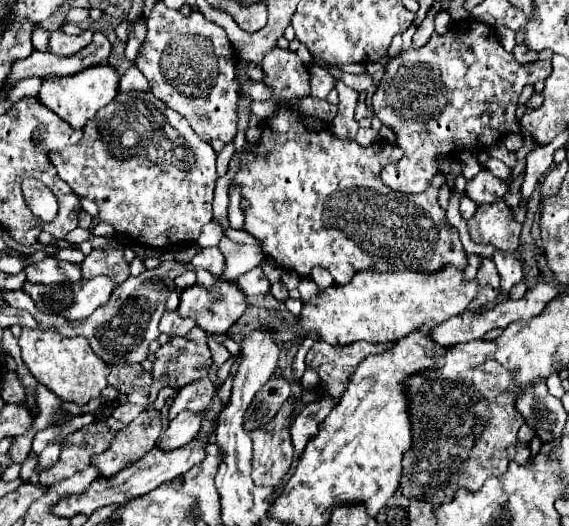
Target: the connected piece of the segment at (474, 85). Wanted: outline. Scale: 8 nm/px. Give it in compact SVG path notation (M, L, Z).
M461 20L461 26L451 26L445 34L433 34L429 42L421 48L411 48L387 62L383 80L377 86L377 92L373 94L371 108L373 114L393 130L397 138L397 146L403 150L403 158L381 170L381 180L399 192L407 194L419 194L429 188L435 174L439 174L439 160L443 156L459 154L463 150L473 154L487 152L493 144L503 140L507 134L521 132L521 126L517 122L517 102L519 94L527 84L533 84L537 80L547 80L551 74L551 62L531 62L529 66L517 64L513 60L511 52L505 52L501 46L495 28L489 28L489 24L481 24L477 20Z

